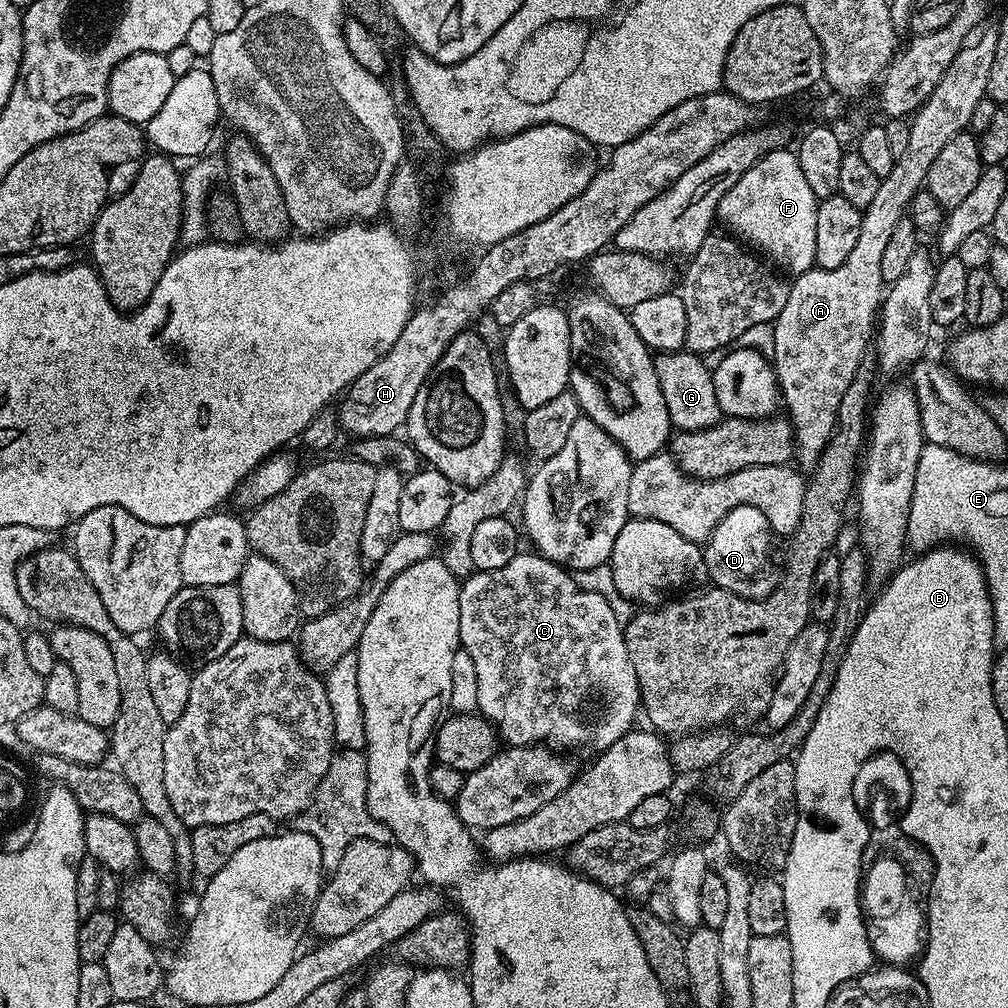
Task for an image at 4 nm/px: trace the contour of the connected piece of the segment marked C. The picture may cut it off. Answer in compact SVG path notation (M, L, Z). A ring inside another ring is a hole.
M517 551L506 566L498 566L498 570L489 572L474 571L460 586L460 609L458 610L458 630L460 646L468 651L470 659L478 673L478 712L488 720L505 745L513 748L540 746L547 742L553 749L589 748L592 754L599 754L618 738L633 731L636 712L641 711L640 687L634 674L634 666L630 662L630 654L626 650L622 621L614 618L614 610L610 610L610 602L602 598L602 594L594 594L590 590L582 590L575 582L573 573L559 564L550 562L545 556L535 551Z

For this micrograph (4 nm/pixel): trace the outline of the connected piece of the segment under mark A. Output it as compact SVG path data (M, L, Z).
M992 22L978 25L968 32L963 46L954 54L954 62L942 74L938 86L926 98L926 102L916 109L911 117L910 146L906 146L906 154L896 157L894 170L883 177L878 186L878 195L870 201L870 206L862 210L862 230L858 230L858 242L854 250L850 250L850 258L842 262L842 266L834 266L834 270L813 266L809 272L799 273L796 281L791 281L786 306L782 306L782 314L771 325L772 352L770 360L776 370L776 383L782 404L788 407L792 427L796 433L795 463L801 469L811 470L818 466L822 458L822 450L826 450L826 442L830 442L833 430L836 429L838 406L842 402L842 394L846 394L850 382L854 382L854 374L858 366L866 358L870 348L870 339L874 334L874 323L877 321L881 303L884 299L886 285L882 278L882 253L886 251L886 242L894 235L894 226L905 219L908 205L912 203L914 194L925 187L930 166L934 166L934 158L942 151L942 146L950 142L959 132L965 131L970 125L974 110L987 97L987 82L990 66L993 65L995 50L1002 41L999 29Z

